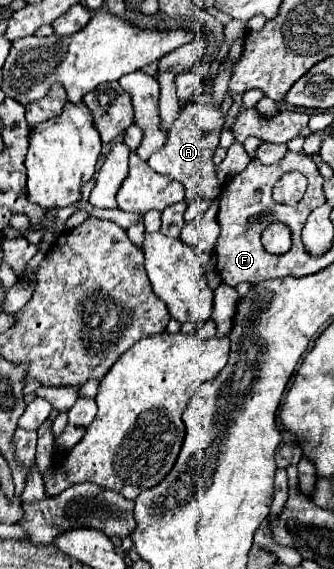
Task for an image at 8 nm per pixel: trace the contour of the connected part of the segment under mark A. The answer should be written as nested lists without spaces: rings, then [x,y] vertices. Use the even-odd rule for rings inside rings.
[[[201,99],[181,105],[181,115],[169,129],[169,141],[147,161],[155,173],[177,179],[185,187],[187,203],[191,203],[195,197],[215,199],[219,195],[217,191],[221,191],[221,183],[213,169],[213,155],[221,137],[221,129],[225,129],[225,117],[227,113],[221,113],[219,106]]]

